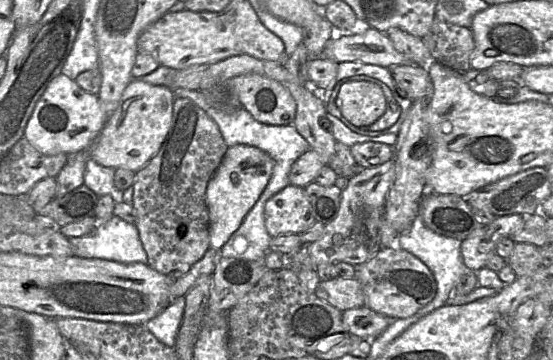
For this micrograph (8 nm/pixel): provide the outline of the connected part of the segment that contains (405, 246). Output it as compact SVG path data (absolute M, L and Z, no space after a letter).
M420 213L414 219L411 227L399 235L396 245L399 248L412 253L425 265L427 265L427 267L433 273L437 284L437 293L435 298L411 317L415 316L419 321L424 316L444 306L448 300L452 288L459 281L461 276L467 272L467 270L469 270L462 261L460 249L461 242L461 240L455 238L442 236L428 228Z

